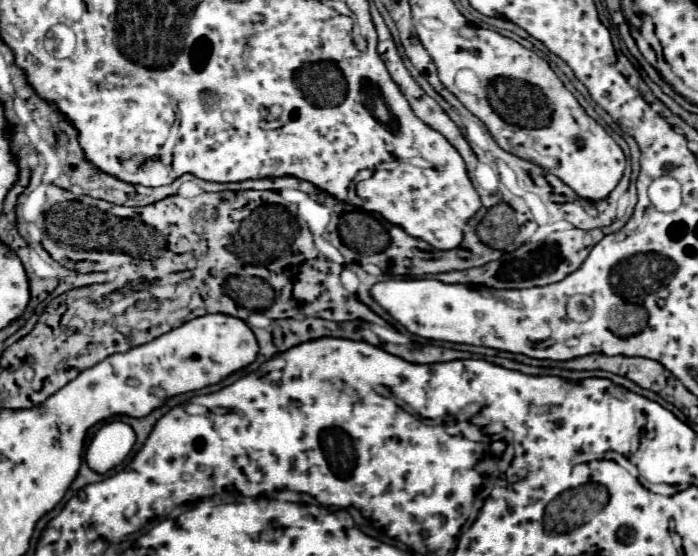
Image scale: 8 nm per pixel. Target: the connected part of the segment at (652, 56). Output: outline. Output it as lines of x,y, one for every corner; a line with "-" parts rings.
635,29
633,31
633,39
637,41
637,47
639,47
639,51
641,51
641,55
653,65
653,67
659,67
659,63
657,63
657,53
651,49
651,45
641,37
641,33

